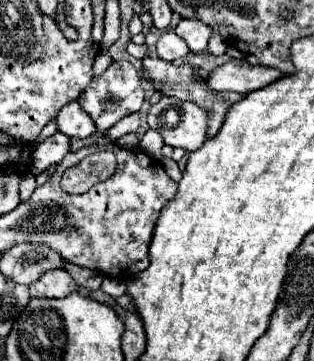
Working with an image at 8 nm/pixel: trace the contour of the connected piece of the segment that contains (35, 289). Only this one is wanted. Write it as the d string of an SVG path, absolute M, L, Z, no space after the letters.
M62 268L48 270L36 282L32 282L28 288L30 288L30 294L36 298L64 298L70 292L78 290L72 276Z

